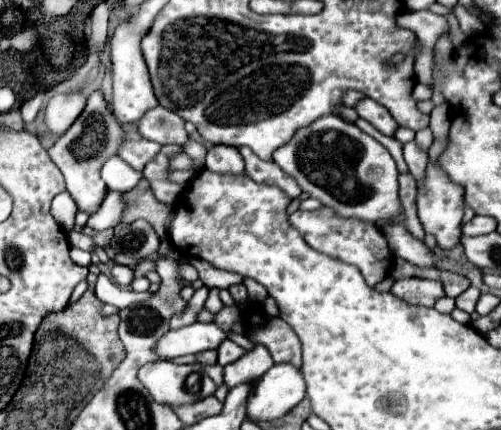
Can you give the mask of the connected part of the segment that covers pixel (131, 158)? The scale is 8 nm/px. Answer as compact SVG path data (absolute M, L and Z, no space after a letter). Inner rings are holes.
M123 124L123 132L125 132L125 138L119 146L119 156L135 170L143 170L145 164L149 160L155 158L155 154L159 152L161 144L157 142L151 142L151 140L145 140L139 132L137 132L137 126L135 124Z

